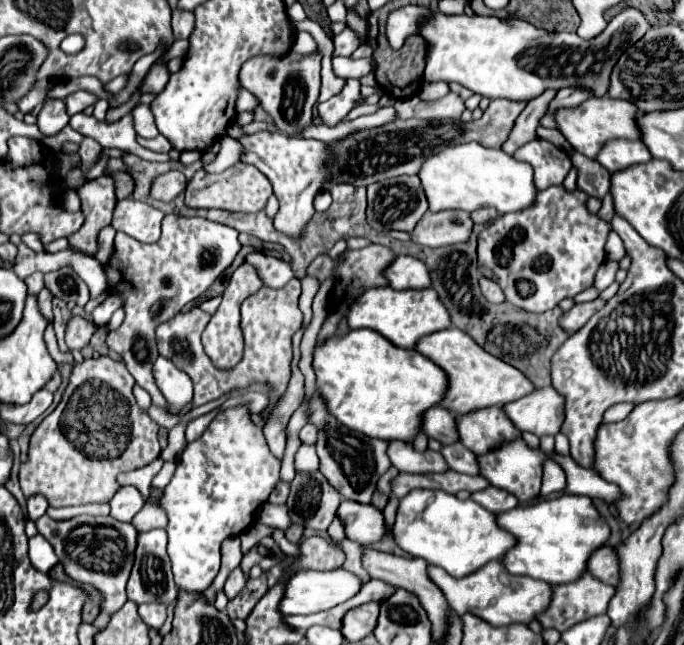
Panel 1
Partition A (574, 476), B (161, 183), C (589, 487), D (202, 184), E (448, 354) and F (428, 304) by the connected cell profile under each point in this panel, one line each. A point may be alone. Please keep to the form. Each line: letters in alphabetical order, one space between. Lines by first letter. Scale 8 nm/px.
A C
B
D
E
F

